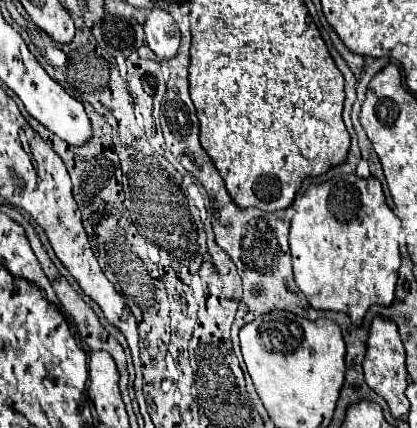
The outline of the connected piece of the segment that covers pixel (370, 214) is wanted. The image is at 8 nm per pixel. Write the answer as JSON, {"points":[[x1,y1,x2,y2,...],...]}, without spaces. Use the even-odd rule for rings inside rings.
{"points":[[336,175,324,183,310,185,306,193,294,201,294,217,290,225,290,251,294,265,294,281,306,295,308,303,318,311,340,311,360,327,366,311,372,305,390,305,400,269,400,219,386,205,382,185,376,177,362,179,358,175]]}

